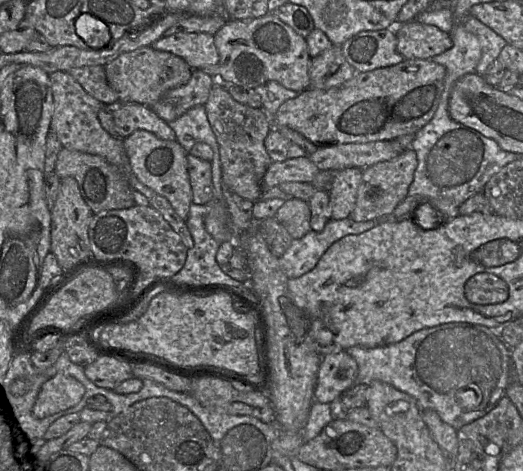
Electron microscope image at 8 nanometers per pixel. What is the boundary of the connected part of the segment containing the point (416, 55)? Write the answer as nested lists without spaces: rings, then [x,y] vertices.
[[[412,20],[395,26],[397,51],[405,59],[428,59],[453,45],[451,36],[434,25]]]

